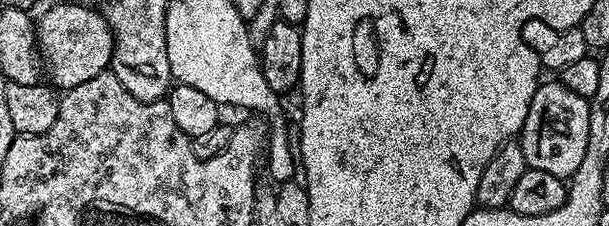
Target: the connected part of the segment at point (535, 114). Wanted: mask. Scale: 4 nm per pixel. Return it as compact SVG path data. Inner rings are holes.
M554 81L539 84L536 95L532 95L532 107L528 107L528 119L524 119L520 144L529 168L570 179L580 167L580 159L584 159L588 147L590 103L587 98L568 91L566 85Z

